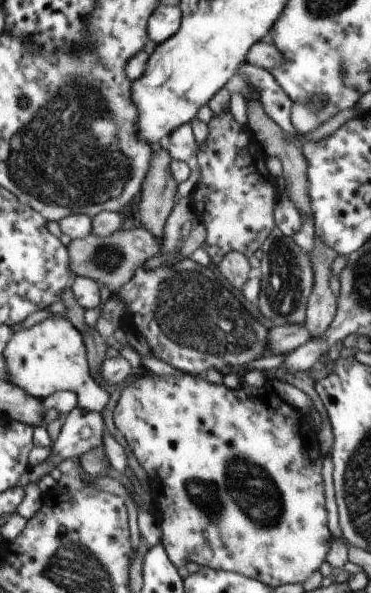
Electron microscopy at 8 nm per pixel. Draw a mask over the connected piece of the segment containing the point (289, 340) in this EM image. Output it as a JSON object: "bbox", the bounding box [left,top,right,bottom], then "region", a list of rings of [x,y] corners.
{"bbox":[267,324,313,355],"region":[[[304,324],[276,325],[269,329],[267,355],[283,354],[293,351],[313,338],[311,331]]]}

